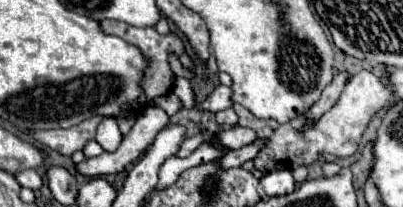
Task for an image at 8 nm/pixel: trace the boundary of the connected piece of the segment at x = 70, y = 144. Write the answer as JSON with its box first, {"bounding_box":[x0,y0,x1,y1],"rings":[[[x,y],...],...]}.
{"bounding_box":[34,117,102,157],"rings":[[[92,117],[82,121],[76,127],[70,129],[48,129],[48,131],[34,131],[34,139],[48,145],[50,149],[70,157],[74,151],[82,151],[88,141],[94,139],[96,127],[102,121],[102,117]]]}

